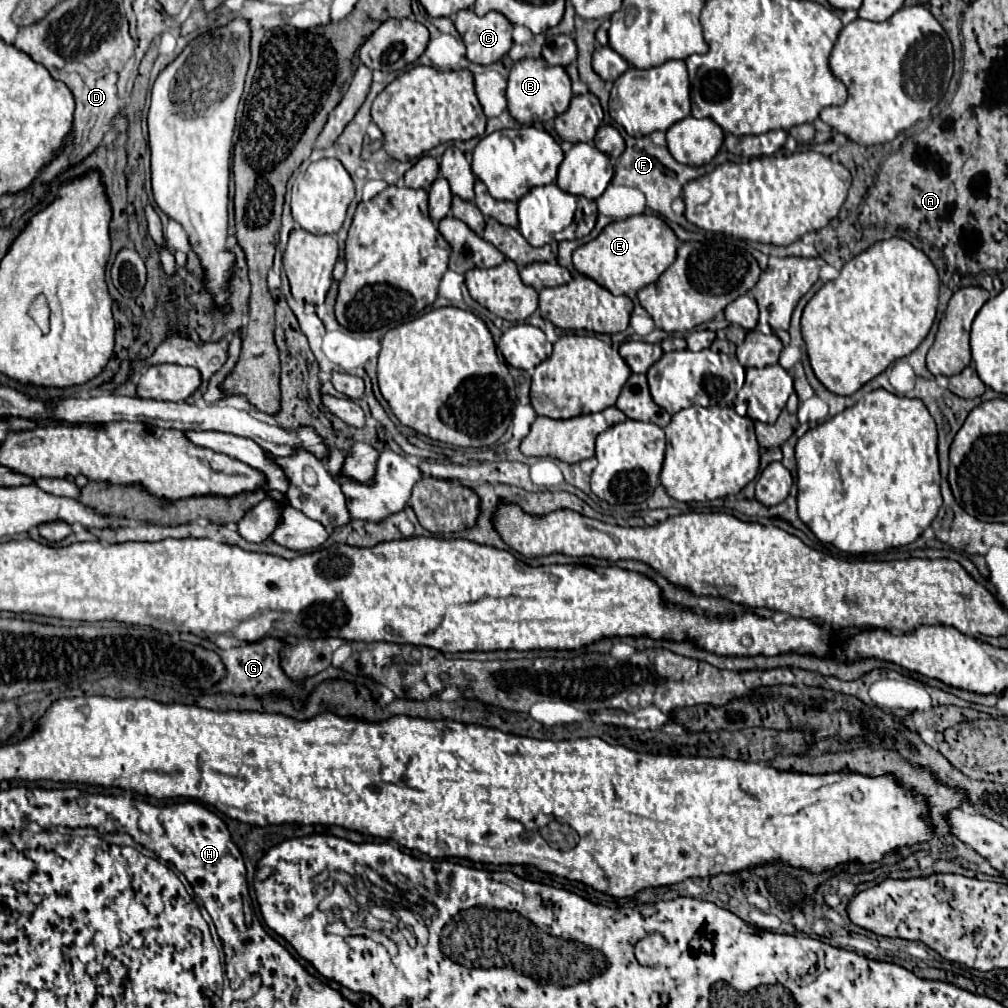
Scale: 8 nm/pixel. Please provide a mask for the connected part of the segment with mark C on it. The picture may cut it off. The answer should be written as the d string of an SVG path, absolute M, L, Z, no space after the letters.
M463 9L455 15L455 29L467 47L467 59L479 65L499 61L513 45L513 25L499 11L477 17L471 9Z

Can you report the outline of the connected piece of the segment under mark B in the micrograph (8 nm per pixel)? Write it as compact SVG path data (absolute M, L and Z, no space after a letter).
M521 59L513 65L507 87L507 109L511 117L521 125L545 123L547 119L561 115L567 111L571 99L571 79L563 67L553 67L545 59Z

